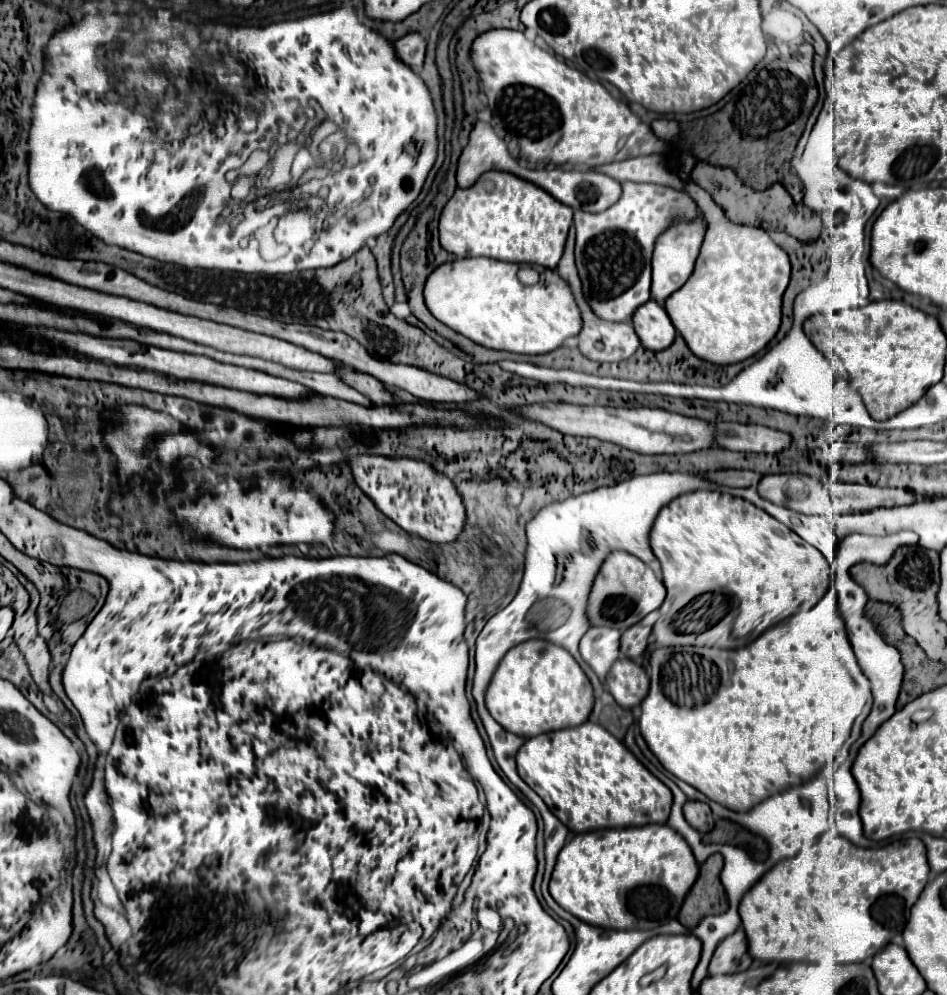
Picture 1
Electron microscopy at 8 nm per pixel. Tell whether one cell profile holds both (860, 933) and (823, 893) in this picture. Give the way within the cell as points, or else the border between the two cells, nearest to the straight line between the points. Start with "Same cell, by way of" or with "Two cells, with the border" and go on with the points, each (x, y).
Same cell, by way of (826, 904)

